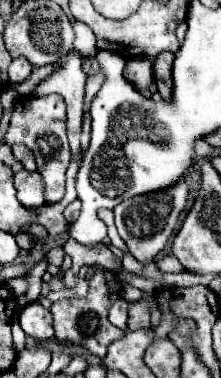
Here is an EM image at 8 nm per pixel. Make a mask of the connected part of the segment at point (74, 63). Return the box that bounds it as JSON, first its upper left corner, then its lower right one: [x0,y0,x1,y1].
[34,54,86,154]

